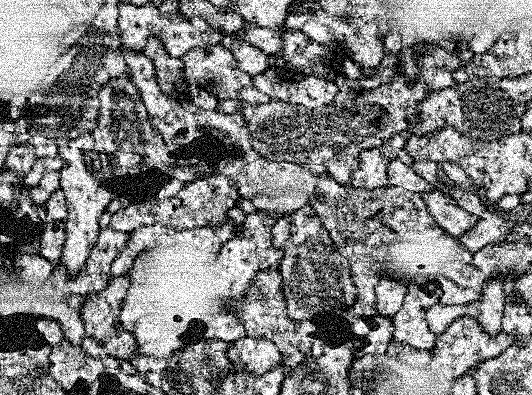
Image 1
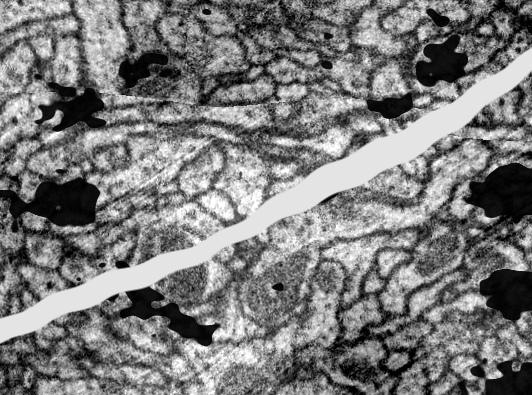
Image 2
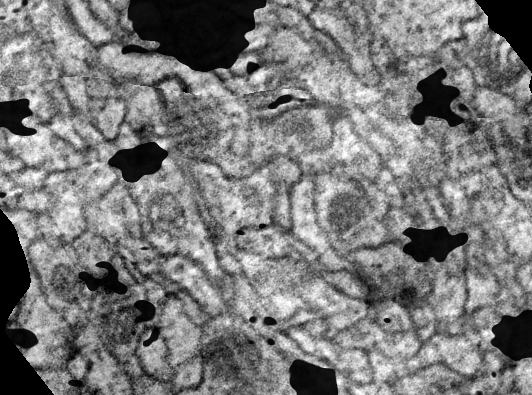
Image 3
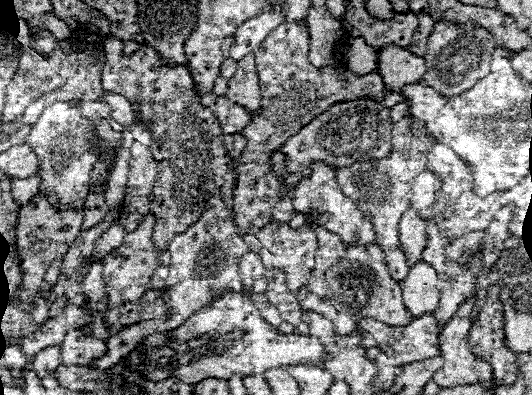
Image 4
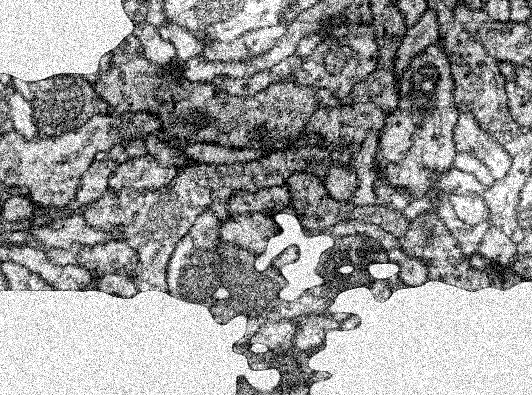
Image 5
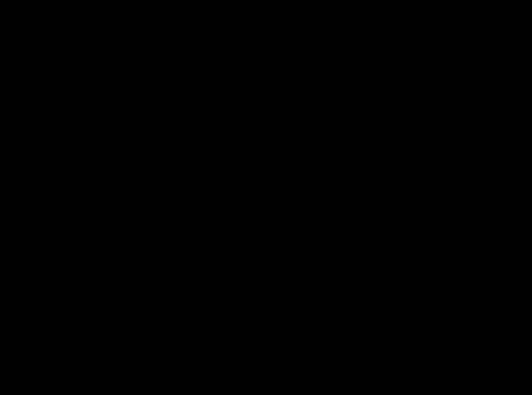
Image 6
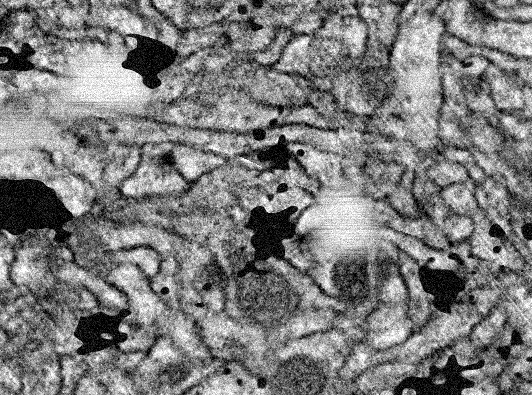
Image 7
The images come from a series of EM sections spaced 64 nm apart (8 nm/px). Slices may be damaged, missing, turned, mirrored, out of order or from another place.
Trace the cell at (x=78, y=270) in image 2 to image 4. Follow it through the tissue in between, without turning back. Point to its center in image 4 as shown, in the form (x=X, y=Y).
(x=420, y=340)

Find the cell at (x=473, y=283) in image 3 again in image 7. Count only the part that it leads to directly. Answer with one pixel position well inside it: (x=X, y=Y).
(x=485, y=335)

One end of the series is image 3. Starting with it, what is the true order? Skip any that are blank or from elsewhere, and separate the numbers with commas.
3, 2, 7, 5, 4, 1

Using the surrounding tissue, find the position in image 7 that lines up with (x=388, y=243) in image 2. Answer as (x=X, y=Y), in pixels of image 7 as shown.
(x=149, y=241)

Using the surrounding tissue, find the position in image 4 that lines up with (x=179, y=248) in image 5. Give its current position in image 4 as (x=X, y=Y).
(x=320, y=117)

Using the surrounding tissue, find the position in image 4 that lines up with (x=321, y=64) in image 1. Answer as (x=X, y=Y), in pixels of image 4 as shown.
(x=115, y=161)

